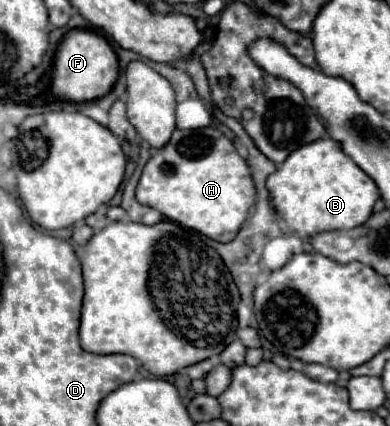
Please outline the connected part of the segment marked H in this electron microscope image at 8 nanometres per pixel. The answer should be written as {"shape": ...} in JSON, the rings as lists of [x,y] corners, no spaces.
{"shape":[[[207,126],[201,130],[175,130],[171,140],[145,164],[137,184],[137,200],[143,206],[157,208],[163,216],[185,228],[193,228],[217,242],[231,242],[255,202],[255,184],[245,158],[239,156],[233,142],[217,128]]]}

